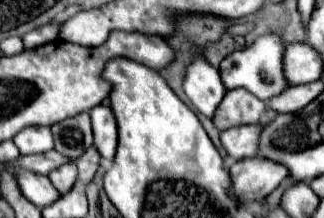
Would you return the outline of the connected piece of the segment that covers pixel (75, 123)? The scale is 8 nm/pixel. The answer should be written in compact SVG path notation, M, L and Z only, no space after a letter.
M79 113L61 123L55 123L51 131L55 139L55 149L63 155L71 155L73 159L83 155L83 151L93 145L91 119L87 113Z

